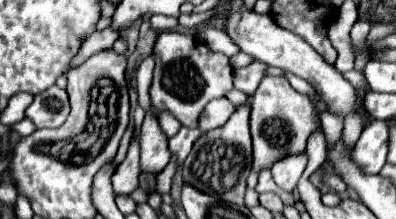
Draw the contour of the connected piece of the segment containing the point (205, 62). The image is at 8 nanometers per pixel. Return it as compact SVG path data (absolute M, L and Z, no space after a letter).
M165 30L157 34L155 46L153 46L153 60L155 60L155 72L153 72L153 84L151 84L151 102L153 102L153 114L157 116L159 110L169 110L183 126L195 128L197 118L203 112L205 104L213 98L223 98L231 88L231 64L225 54L213 52L209 46L201 44L191 34Z

